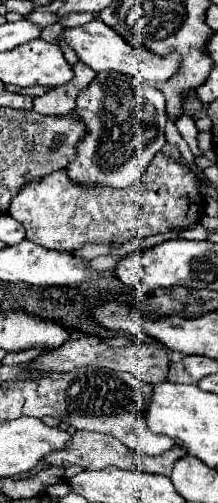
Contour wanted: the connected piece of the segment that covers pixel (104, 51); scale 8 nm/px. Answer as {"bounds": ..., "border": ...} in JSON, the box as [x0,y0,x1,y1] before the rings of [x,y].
{"bounds":[63,20,181,86],"border":[[[93,20],[93,22],[87,22],[83,26],[77,26],[77,28],[65,28],[63,38],[77,52],[77,56],[87,66],[91,66],[95,72],[117,70],[121,74],[129,74],[129,76],[147,80],[153,86],[161,86],[161,84],[169,82],[169,78],[173,78],[173,74],[177,74],[177,68],[181,62],[181,54],[177,54],[177,50],[171,50],[165,56],[157,56],[153,52],[129,46],[113,28],[109,28],[101,20]]]}

